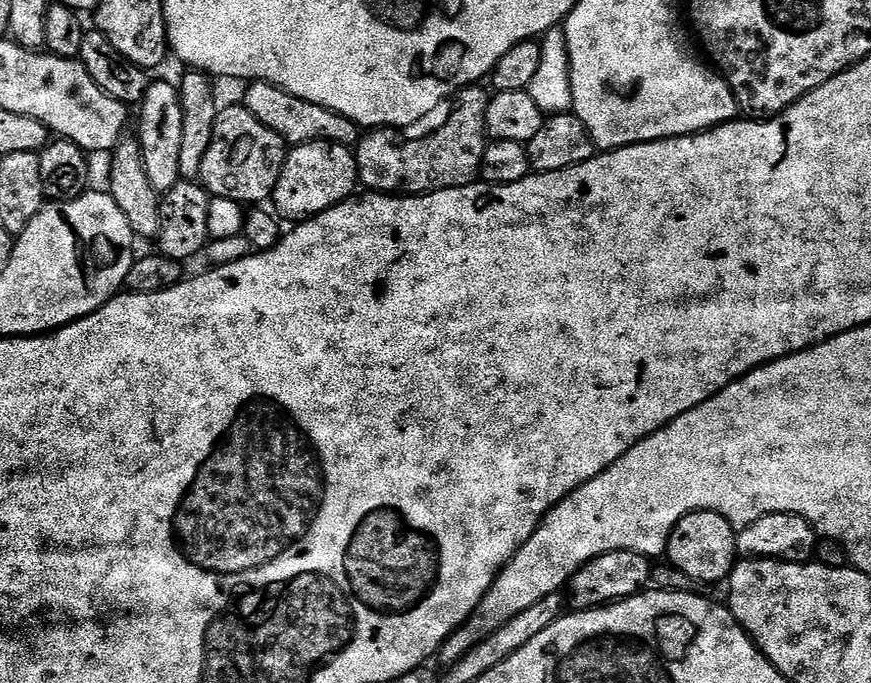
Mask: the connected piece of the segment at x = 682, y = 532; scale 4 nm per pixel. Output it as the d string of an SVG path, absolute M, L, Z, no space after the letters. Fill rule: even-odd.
M691 512L674 526L668 539L667 563L673 564L682 574L690 574L703 584L719 585L727 581L738 560L736 551L737 529L732 527L722 514L713 512Z

